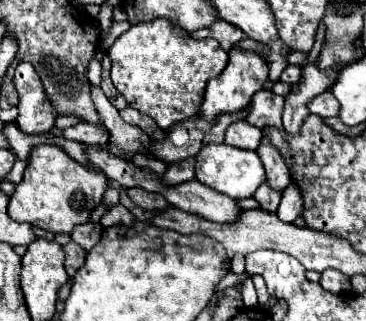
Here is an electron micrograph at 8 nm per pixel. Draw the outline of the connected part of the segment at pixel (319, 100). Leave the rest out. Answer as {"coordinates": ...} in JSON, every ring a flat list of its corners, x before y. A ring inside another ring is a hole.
{"coordinates":[[324,92,320,96,316,96,310,104,308,110,320,118,328,118,328,116,338,116,340,112,340,102,334,98,332,92]]}

